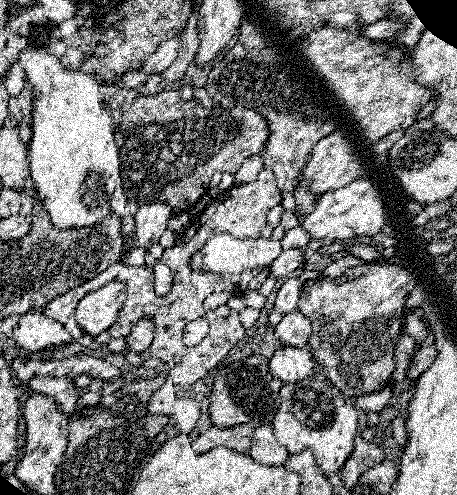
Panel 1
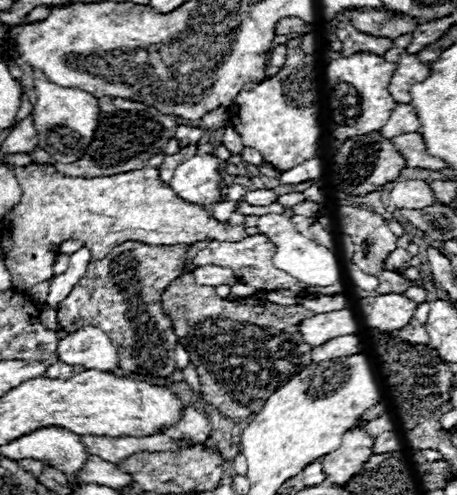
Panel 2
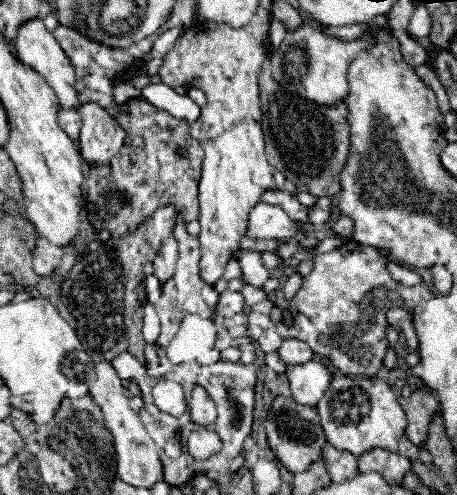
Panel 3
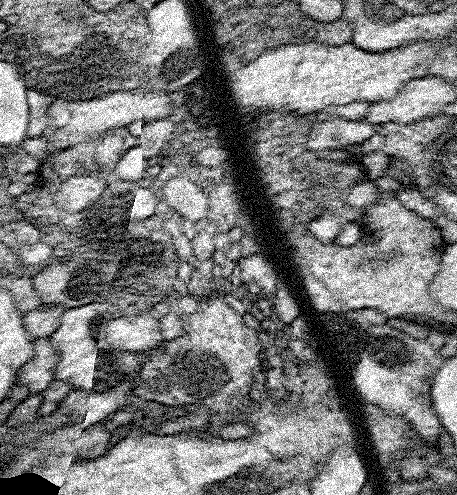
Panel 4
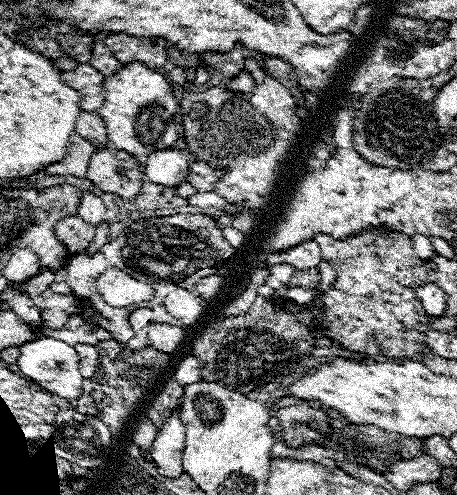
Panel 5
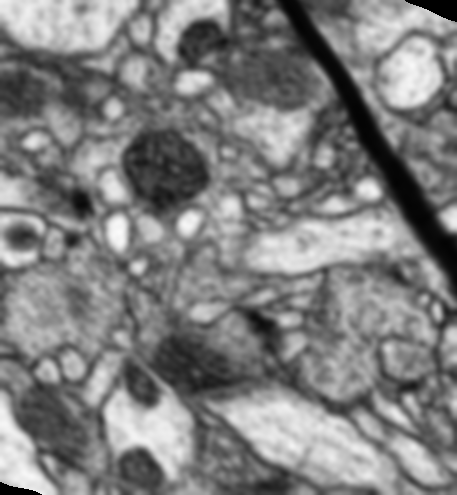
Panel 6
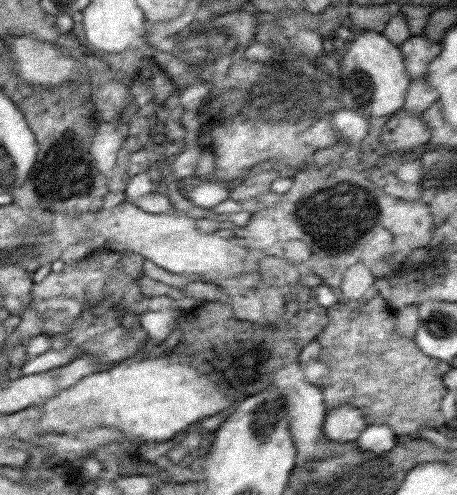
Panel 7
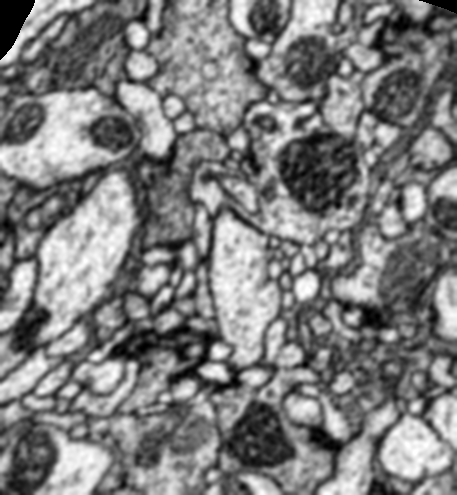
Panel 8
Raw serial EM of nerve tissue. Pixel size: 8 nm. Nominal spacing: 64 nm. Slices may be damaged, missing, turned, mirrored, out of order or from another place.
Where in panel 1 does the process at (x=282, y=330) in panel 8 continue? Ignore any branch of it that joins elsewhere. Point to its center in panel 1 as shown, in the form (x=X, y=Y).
(x=288, y=261)

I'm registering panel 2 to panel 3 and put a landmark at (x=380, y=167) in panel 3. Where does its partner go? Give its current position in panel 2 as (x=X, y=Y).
(x=165, y=74)

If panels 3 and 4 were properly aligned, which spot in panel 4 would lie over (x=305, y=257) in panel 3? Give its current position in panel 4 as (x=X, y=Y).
(x=257, y=322)

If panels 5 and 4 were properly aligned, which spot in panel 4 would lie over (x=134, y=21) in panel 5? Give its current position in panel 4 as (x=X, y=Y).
(x=72, y=476)

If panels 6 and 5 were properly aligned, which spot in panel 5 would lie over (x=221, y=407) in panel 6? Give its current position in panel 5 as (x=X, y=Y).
(x=285, y=385)

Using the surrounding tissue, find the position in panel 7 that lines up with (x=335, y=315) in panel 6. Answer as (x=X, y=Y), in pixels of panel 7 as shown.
(x=125, y=294)

